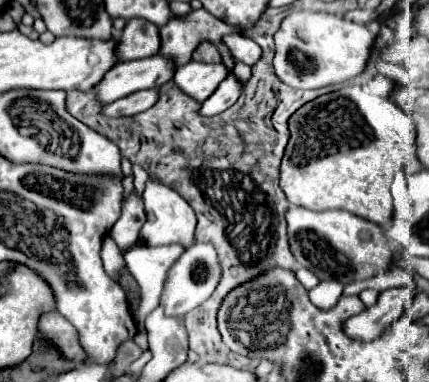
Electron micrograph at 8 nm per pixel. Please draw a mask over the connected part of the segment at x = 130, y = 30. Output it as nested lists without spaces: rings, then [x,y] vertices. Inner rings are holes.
[[[132,18],[122,32],[122,38],[116,42],[116,58],[124,62],[150,58],[152,54],[158,54],[158,50],[158,26],[152,26],[152,22],[144,18]]]

